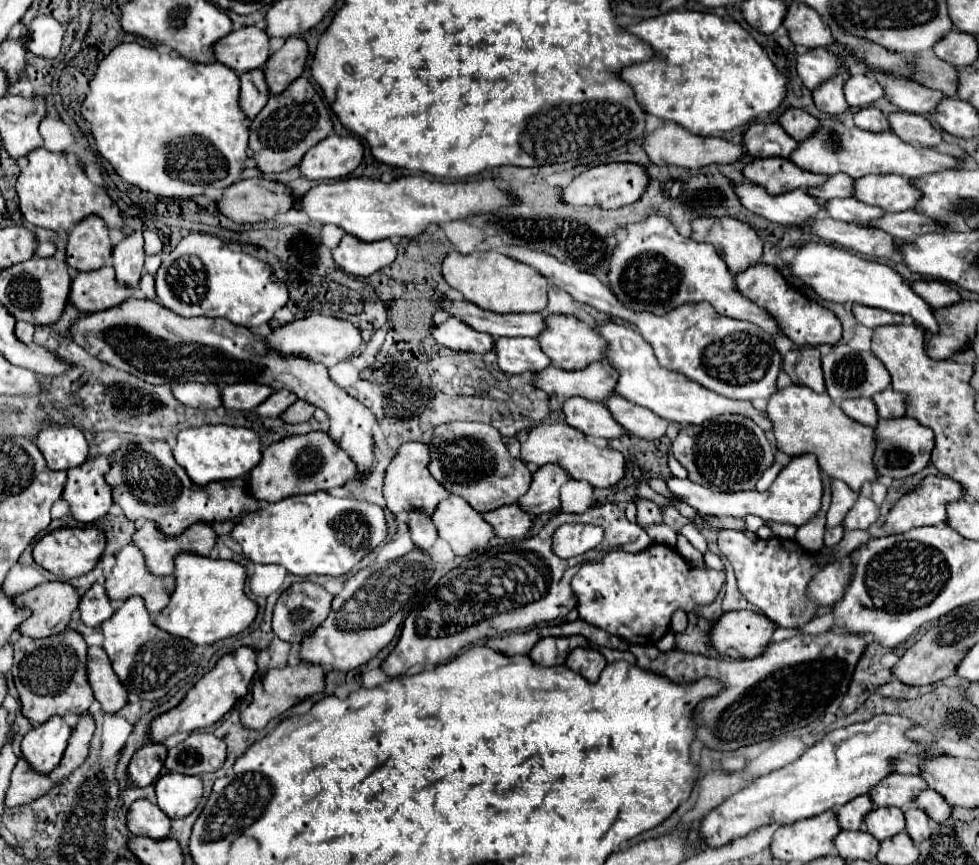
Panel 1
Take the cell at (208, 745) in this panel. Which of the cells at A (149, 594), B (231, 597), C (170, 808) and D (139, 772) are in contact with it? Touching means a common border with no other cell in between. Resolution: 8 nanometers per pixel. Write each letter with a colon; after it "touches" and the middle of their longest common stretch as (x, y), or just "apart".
A: apart
B: apart
C: touches (184, 773)
D: touches (165, 758)

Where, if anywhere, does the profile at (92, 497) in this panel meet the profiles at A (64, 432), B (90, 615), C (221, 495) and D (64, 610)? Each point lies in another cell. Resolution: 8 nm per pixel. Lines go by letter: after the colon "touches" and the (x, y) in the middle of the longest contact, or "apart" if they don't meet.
A: touches (78, 465)
B: apart
C: touches (107, 482)
D: apart

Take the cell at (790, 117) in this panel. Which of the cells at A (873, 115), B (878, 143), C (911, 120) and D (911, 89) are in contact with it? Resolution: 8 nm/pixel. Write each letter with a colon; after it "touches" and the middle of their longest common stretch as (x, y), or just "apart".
A: apart
B: touches (812, 134)
C: apart
D: apart

